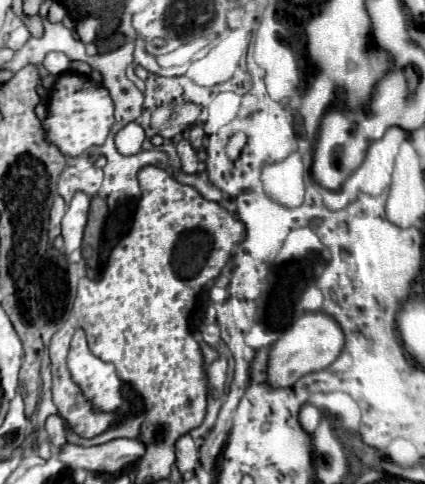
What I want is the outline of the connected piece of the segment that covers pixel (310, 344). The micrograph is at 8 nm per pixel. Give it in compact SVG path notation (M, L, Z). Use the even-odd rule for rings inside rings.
M307 312L299 316L291 328L287 328L281 338L271 346L269 354L269 380L279 388L295 384L301 376L327 368L343 350L345 336L339 322L325 312Z

